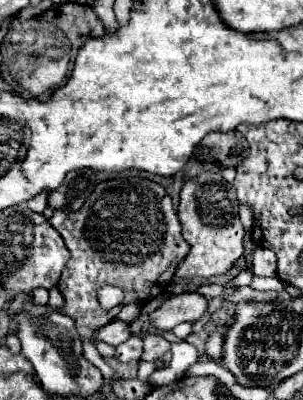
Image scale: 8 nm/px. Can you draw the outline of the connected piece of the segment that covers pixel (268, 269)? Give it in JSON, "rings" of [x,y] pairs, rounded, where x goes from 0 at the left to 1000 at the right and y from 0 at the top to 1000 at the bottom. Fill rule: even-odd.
{"rings":[[[851,620],[838,630],[832,680],[845,690],[911,690],[911,635],[878,620]]]}

